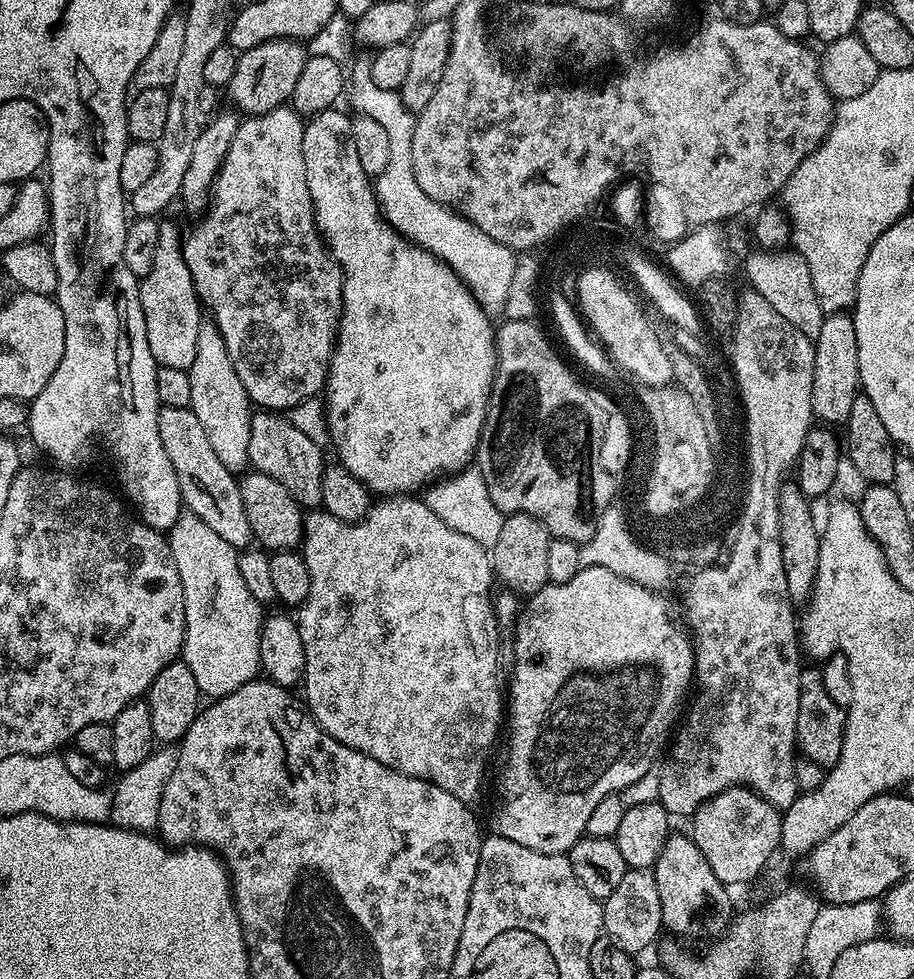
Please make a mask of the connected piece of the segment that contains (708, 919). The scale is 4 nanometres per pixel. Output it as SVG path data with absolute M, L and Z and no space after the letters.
M670 834L662 846L654 865L654 875L658 886L658 902L662 902L662 925L673 937L681 941L704 940L711 942L728 931L734 919L729 889L710 870L702 850L698 850L691 835Z

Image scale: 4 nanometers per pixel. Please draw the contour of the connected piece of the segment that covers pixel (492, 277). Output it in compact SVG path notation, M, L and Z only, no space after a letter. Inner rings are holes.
M401 107L399 111L379 113L378 116L390 138L390 162L386 162L386 170L382 170L382 174L374 180L380 211L400 235L450 265L486 312L496 314L503 311L514 278L517 255L502 242L494 242L490 234L478 230L474 222L461 216L456 209L448 208L442 202L434 202L430 194L422 191L422 186L418 186L418 178L414 178L412 161L416 116L409 108Z

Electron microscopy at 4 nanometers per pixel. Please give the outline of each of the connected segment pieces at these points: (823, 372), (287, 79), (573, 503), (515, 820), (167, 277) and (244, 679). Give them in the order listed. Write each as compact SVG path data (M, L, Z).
M834 312L825 315L822 330L815 336L814 343L814 390L812 391L812 415L821 425L847 425L850 406L861 391L858 370L858 338L851 315Z
M264 40L252 48L244 48L237 55L234 78L226 85L226 93L245 117L261 116L275 108L285 107L294 94L294 86L310 58L299 40Z
M505 319L504 325L496 328L496 370L492 375L492 389L488 395L486 406L486 422L482 426L480 441L476 447L474 457L475 467L480 469L482 478L486 482L486 490L490 490L490 502L498 506L498 510L505 514L521 512L530 514L538 522L542 522L549 533L557 540L569 540L575 544L584 545L595 532L596 511L603 512L610 502L612 485L616 484L621 465L624 465L624 453L626 444L624 436L616 428L623 423L623 419L617 415L612 407L610 396L607 391L599 392L596 388L587 388L570 369L564 365L564 360L552 349L550 341L544 337L542 329L532 320Z
M581 567L580 572L574 574L574 578L570 578L570 582L549 582L537 592L531 593L527 597L528 608L521 607L516 617L516 637L512 640L512 685L509 688L507 685L506 688L508 757L505 758L504 769L500 772L500 785L496 788L491 831L502 838L510 838L510 842L518 842L518 846L526 846L526 850L538 850L542 854L567 854L578 841L583 840L586 835L586 822L590 822L590 814L598 807L598 802L602 802L602 798L607 796L621 793L628 786L633 786L644 773L653 769L654 761L657 759L656 751L659 750L660 744L669 743L670 733L693 687L696 675L696 649L692 647L685 625L678 619L677 609L664 604L664 600L657 600L657 596L648 596L648 590L625 584L625 581L616 580L616 576L611 575L610 570Z
M161 223L158 230L158 246L154 249L154 266L150 274L139 281L142 314L146 318L146 342L150 342L150 354L154 354L161 368L173 368L187 372L198 350L198 330L202 323L202 305L196 295L196 287L186 266L182 231L176 224Z
M181 511L180 521L167 533L168 545L182 578L186 630L182 659L198 682L201 697L225 696L261 675L260 628L266 619L260 601L250 594L238 570L238 550L214 534L202 518Z

